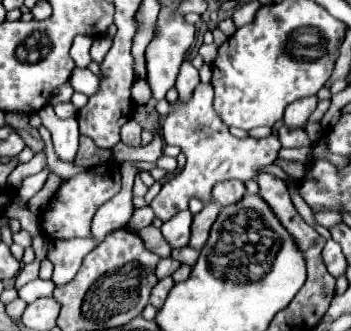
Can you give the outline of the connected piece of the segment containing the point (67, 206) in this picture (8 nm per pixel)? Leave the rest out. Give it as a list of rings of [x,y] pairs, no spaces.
[[[98,166],[98,168],[92,168],[88,172],[80,172],[58,188],[58,192],[52,196],[50,204],[42,212],[42,220],[40,220],[42,232],[48,238],[90,236],[90,222],[92,222],[92,216],[96,214],[96,210],[120,192],[120,172],[118,172],[118,168],[114,168],[114,172],[102,176],[100,172],[106,172],[106,170],[110,172],[108,166]]]

